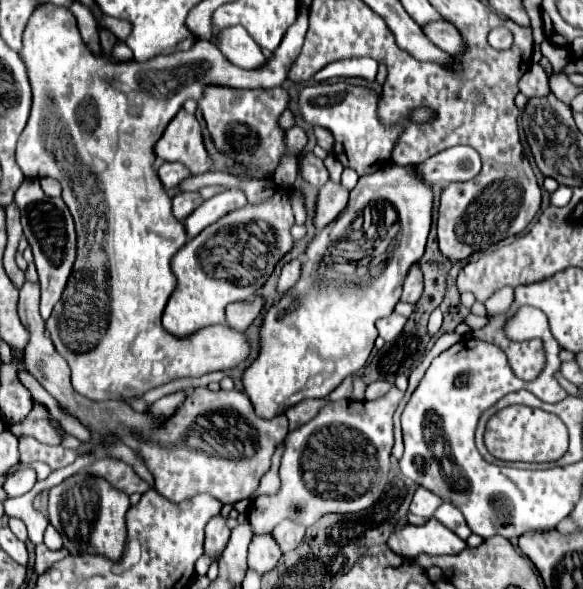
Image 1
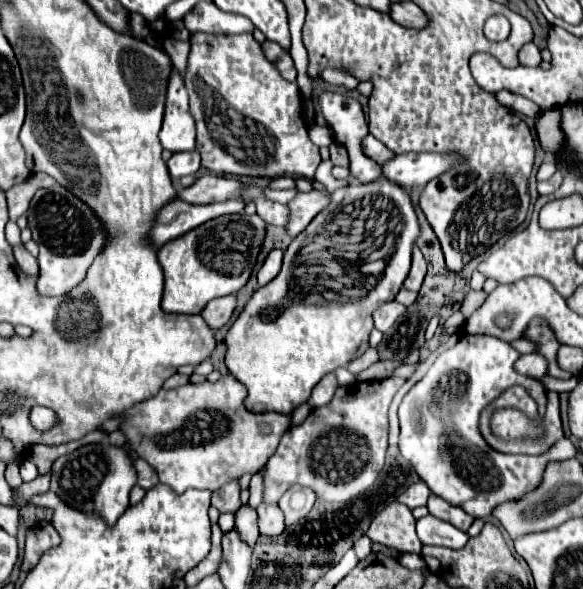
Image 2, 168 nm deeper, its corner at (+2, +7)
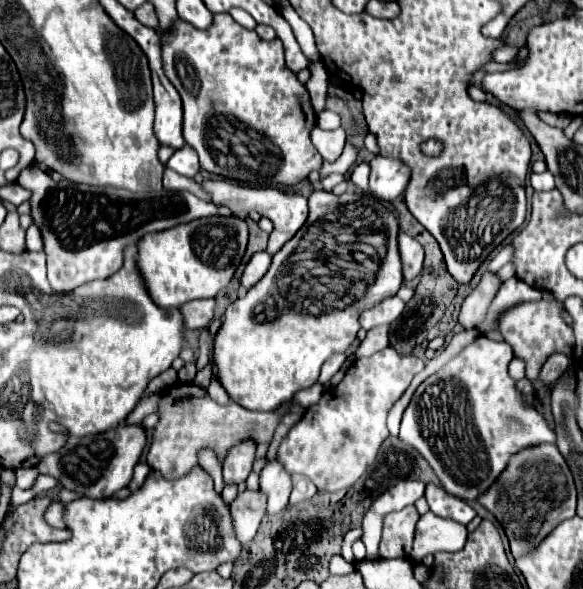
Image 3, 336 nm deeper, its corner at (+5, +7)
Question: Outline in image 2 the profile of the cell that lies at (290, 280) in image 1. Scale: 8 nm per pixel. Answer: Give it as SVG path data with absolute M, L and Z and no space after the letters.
M271 250L269 252L269 256L265 258L263 266L257 272L257 284L259 286L269 284L279 274L279 270L281 270L281 258L283 258L283 252L281 250Z

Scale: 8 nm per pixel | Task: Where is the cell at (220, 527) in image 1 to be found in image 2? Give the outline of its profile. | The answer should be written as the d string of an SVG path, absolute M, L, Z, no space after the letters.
M239 478L231 480L229 484L225 484L225 488L219 488L217 492L213 492L213 500L211 504L219 508L219 512L237 512L241 508L241 500L239 500Z

